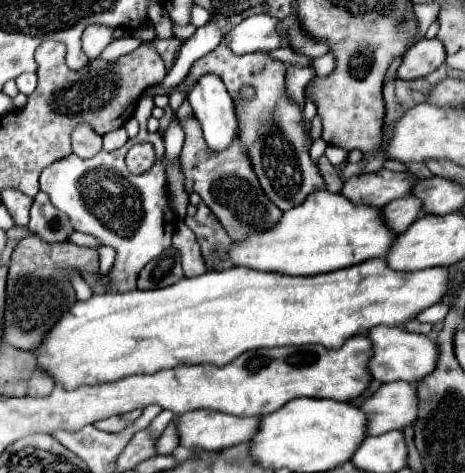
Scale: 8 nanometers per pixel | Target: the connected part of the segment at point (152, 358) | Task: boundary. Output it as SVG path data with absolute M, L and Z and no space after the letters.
M369 259L365 263L347 267L347 269L339 269L339 271L331 271L331 273L323 273L323 275L311 275L311 277L287 277L285 273L263 273L263 271L255 271L255 269L247 269L247 267L231 267L225 271L207 271L199 277L183 277L181 281L177 281L175 285L163 287L163 289L151 289L151 291L129 291L129 293L113 293L107 291L103 295L93 295L89 301L77 301L63 317L61 321L45 335L45 339L41 341L41 345L33 351L37 355L37 367L47 371L49 375L55 377L57 383L61 383L65 389L73 389L77 385L95 385L95 383L103 383L103 381L117 381L123 379L127 375L135 375L135 373L155 373L159 369L171 369L177 365L197 365L197 363L213 363L213 365L227 365L229 361L233 361L235 357L239 357L245 351L251 349L261 349L261 347L283 347L283 345L311 345L311 343L319 343L323 347L329 349L339 349L343 345L343 341L347 341L353 335L365 333L377 325L387 325L387 327L399 327L411 319L415 319L421 311L425 311L427 307L439 303L443 299L443 295L449 289L449 271L447 267L431 267L431 269L423 269L423 271L413 271L413 273L403 273L403 271L393 271L383 259Z

